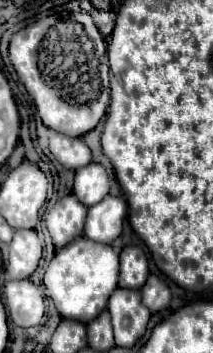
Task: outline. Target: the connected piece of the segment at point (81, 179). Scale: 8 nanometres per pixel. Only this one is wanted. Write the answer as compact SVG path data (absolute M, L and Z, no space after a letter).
M87 164L75 172L75 188L73 194L85 204L93 206L101 202L109 194L109 178L101 164Z

